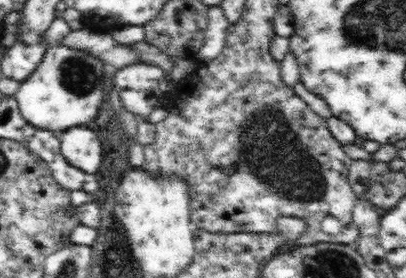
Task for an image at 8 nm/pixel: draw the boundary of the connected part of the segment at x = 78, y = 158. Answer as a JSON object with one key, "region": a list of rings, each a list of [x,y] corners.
{"region":[[[77,124],[60,133],[60,154],[68,161],[85,171],[95,173],[103,158],[98,134],[85,125]]]}

